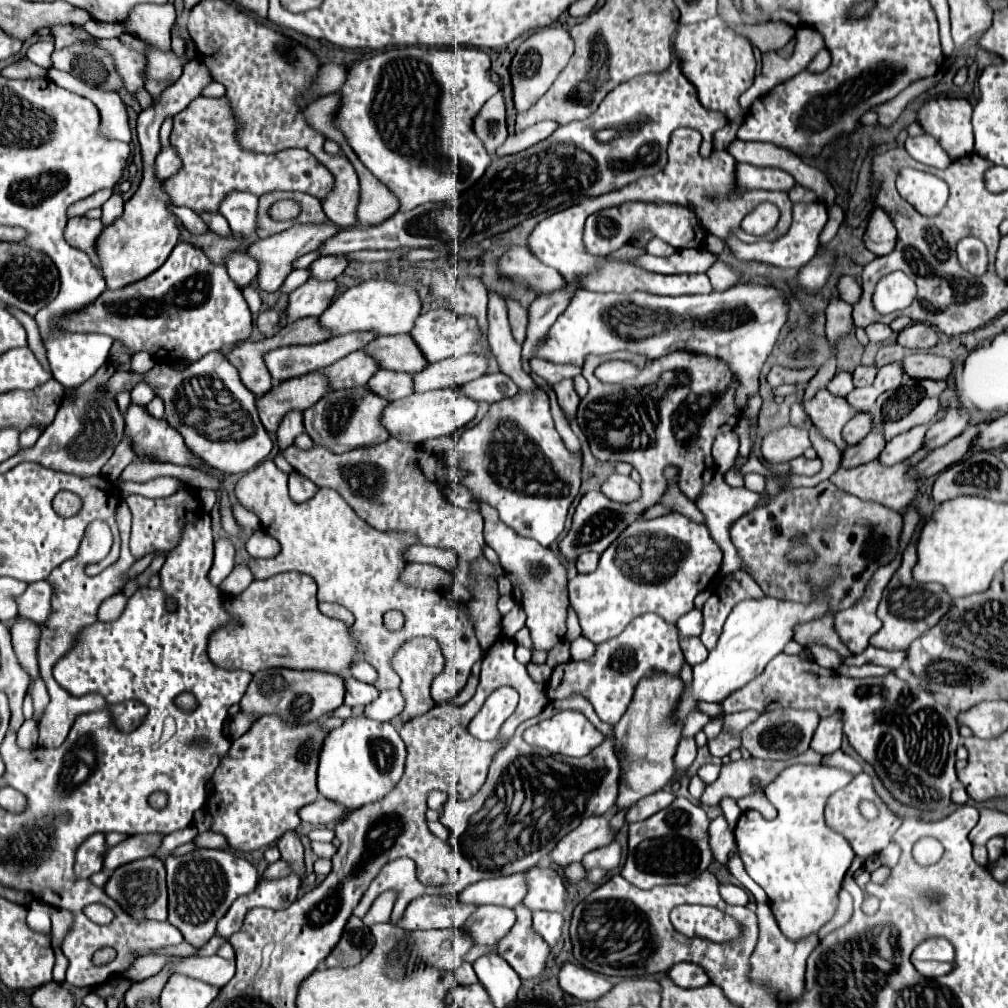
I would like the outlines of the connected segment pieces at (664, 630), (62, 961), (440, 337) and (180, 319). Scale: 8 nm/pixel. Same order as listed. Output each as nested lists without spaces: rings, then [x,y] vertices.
[[[646,613],[636,617],[612,641],[596,645],[594,657],[586,661],[568,661],[558,665],[548,679],[546,689],[552,701],[572,697],[574,693],[586,697],[604,723],[616,725],[626,713],[640,679],[652,675],[678,675],[682,665],[684,655],[678,645],[678,627],[662,621],[662,617],[658,617],[656,613]]]
[[[56,949],[54,953],[56,953],[56,965],[54,965],[54,981],[58,981],[58,983],[64,983],[66,969],[68,969],[68,959],[66,959],[66,955],[64,955],[60,949]]]
[[[432,309],[414,321],[414,329],[410,331],[410,337],[414,339],[414,343],[418,343],[418,349],[422,351],[426,361],[434,363],[440,359],[460,357],[464,353],[470,353],[470,349],[480,341],[480,331],[474,317],[468,315],[458,317],[448,309]]]
[[[180,241],[172,249],[166,263],[146,279],[140,279],[134,285],[126,285],[126,289],[106,289],[98,301],[82,309],[82,313],[68,313],[66,317],[58,317],[58,325],[62,325],[62,329],[70,329],[70,333],[104,333],[114,341],[120,341],[130,355],[146,351],[158,363],[176,365],[198,361],[210,351],[224,351],[240,341],[246,341],[252,331],[252,313],[242,297],[242,289],[228,277],[226,267],[212,263],[202,253],[202,249]]]

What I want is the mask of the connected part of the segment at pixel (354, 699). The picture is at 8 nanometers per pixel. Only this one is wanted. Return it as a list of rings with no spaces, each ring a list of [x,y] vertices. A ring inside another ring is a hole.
[[[342,673],[340,675],[344,679],[346,685],[346,695],[344,695],[344,705],[348,707],[364,707],[368,703],[372,703],[378,697],[378,689],[374,689],[374,685],[356,681],[352,675]]]

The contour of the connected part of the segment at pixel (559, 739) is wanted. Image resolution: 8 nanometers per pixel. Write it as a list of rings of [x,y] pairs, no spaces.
[[[560,711],[552,719],[524,731],[524,741],[528,745],[568,757],[584,757],[604,739],[606,737],[602,737],[602,733],[578,711]]]

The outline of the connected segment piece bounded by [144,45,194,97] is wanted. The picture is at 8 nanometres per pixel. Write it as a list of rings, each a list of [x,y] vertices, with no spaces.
[[[148,45],[148,81],[146,81],[146,91],[152,97],[158,97],[166,87],[170,87],[180,75],[184,65],[194,57],[192,55],[184,55],[184,59],[178,59],[174,53],[164,53],[156,47]]]

